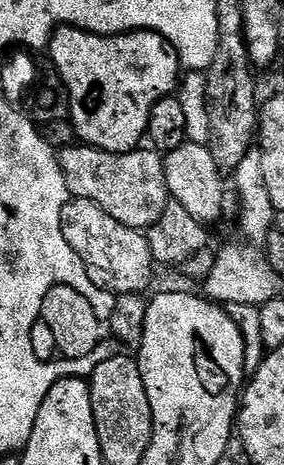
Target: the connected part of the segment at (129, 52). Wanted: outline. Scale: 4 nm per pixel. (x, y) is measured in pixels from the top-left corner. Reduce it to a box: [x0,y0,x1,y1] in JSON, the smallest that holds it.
[50,27,181,153]

